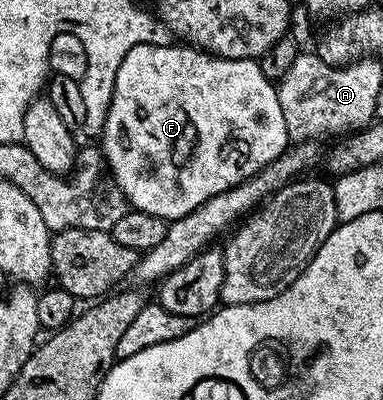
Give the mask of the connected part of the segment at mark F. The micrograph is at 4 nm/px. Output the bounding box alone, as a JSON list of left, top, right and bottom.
[99,43,291,221]

